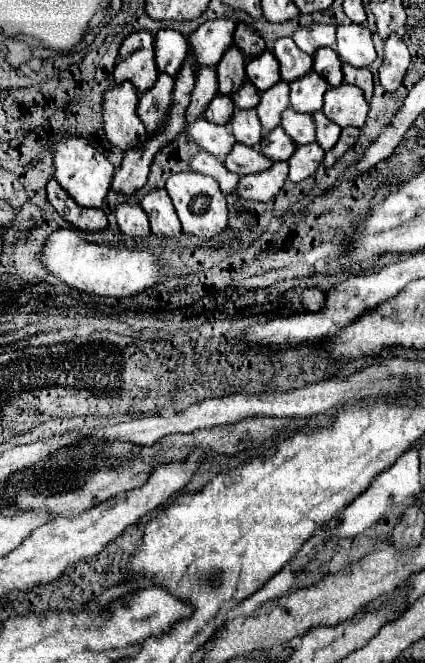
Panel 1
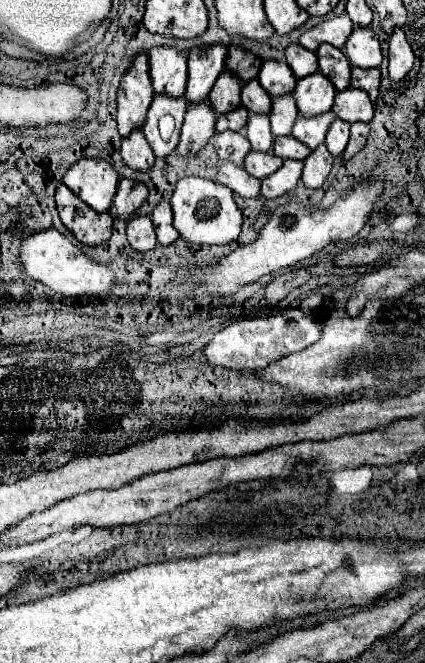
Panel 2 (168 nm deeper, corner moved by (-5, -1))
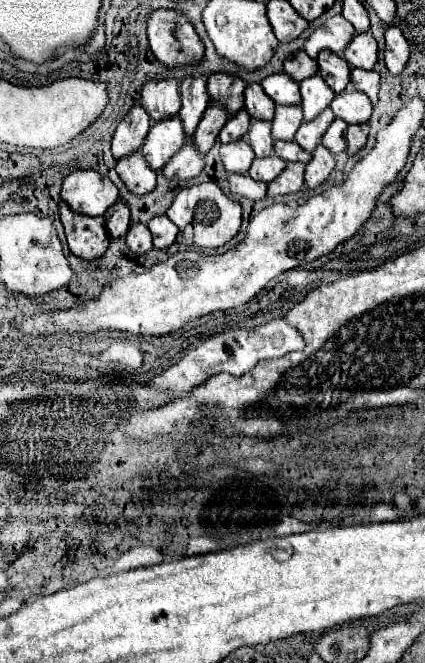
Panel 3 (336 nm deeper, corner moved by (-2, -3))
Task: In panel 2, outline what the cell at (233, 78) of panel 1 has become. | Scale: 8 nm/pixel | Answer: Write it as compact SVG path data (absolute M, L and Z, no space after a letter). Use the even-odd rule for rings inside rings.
M221 73L215 87L209 93L209 101L213 111L217 111L217 115L229 113L231 109L237 109L241 105L241 85L239 81L235 81L235 77L225 77L227 73Z

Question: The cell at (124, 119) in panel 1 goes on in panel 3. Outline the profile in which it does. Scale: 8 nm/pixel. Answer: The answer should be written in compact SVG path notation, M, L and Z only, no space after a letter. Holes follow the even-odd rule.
M140 151L118 159L116 173L136 195L144 195L156 187L156 173L152 171L152 167L146 165L146 159L144 155L140 155Z

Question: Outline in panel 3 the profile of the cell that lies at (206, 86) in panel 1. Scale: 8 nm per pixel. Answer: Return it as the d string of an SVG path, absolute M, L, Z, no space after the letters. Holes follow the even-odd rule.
M186 137L184 147L164 165L162 173L166 177L178 177L178 179L192 179L198 177L204 169L204 155L198 151L194 137Z

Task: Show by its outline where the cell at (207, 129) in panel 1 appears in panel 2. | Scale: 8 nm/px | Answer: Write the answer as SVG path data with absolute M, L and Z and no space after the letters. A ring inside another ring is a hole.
M227 131L227 133L215 133L211 139L217 155L221 161L233 161L235 165L243 165L245 155L251 151L251 145L245 137L245 133L239 131Z

